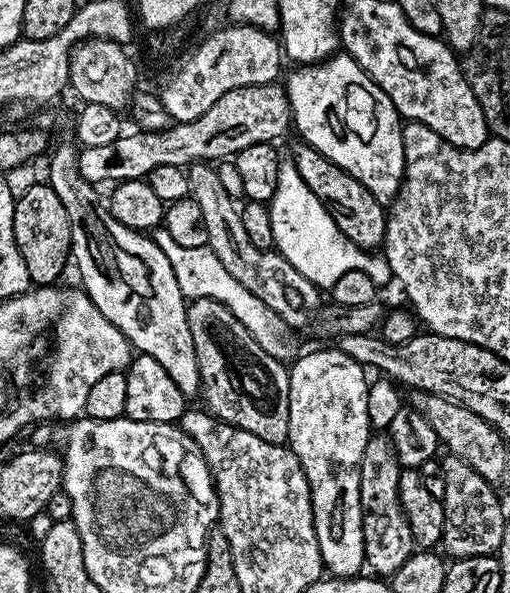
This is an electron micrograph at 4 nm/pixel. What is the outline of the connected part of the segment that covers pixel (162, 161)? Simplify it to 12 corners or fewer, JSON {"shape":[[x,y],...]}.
{"shape":[[281,85],[224,92],[204,116],[127,133],[110,170],[230,160],[291,129]]}

